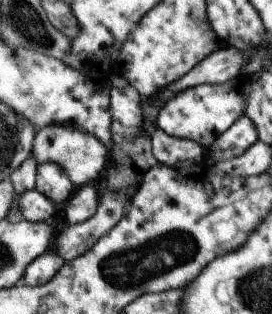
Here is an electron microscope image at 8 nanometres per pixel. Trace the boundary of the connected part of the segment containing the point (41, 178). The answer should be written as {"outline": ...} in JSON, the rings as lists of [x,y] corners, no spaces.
{"outline":[[[42,163],[35,172],[34,189],[50,202],[64,202],[74,191],[74,186],[66,173],[54,163]]]}

